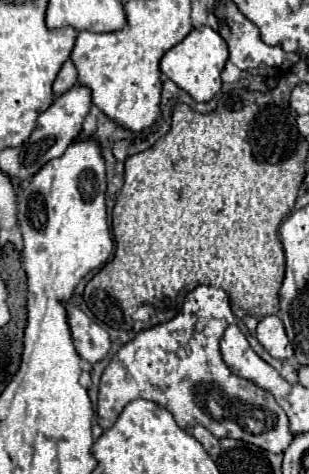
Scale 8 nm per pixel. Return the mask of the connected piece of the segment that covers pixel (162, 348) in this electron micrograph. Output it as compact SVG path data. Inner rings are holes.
M211 285L195 287L185 297L181 311L171 321L167 321L163 325L155 325L145 331L139 331L133 341L125 343L111 357L111 361L105 367L101 381L99 381L97 423L103 429L111 429L127 403L131 403L135 399L151 399L157 405L163 405L173 415L177 425L187 433L189 433L189 429L193 429L193 425L203 425L215 437L233 437L233 439L253 443L253 445L257 445L265 451L271 451L271 453L283 453L289 447L289 443L293 441L293 435L289 431L289 419L287 419L285 411L279 407L279 403L275 401L275 397L269 391L253 385L251 381L247 381L243 377L233 375L221 357L219 341L225 333L225 327L231 323L239 325L245 333L245 323L233 315L227 293L223 289L217 289Z

